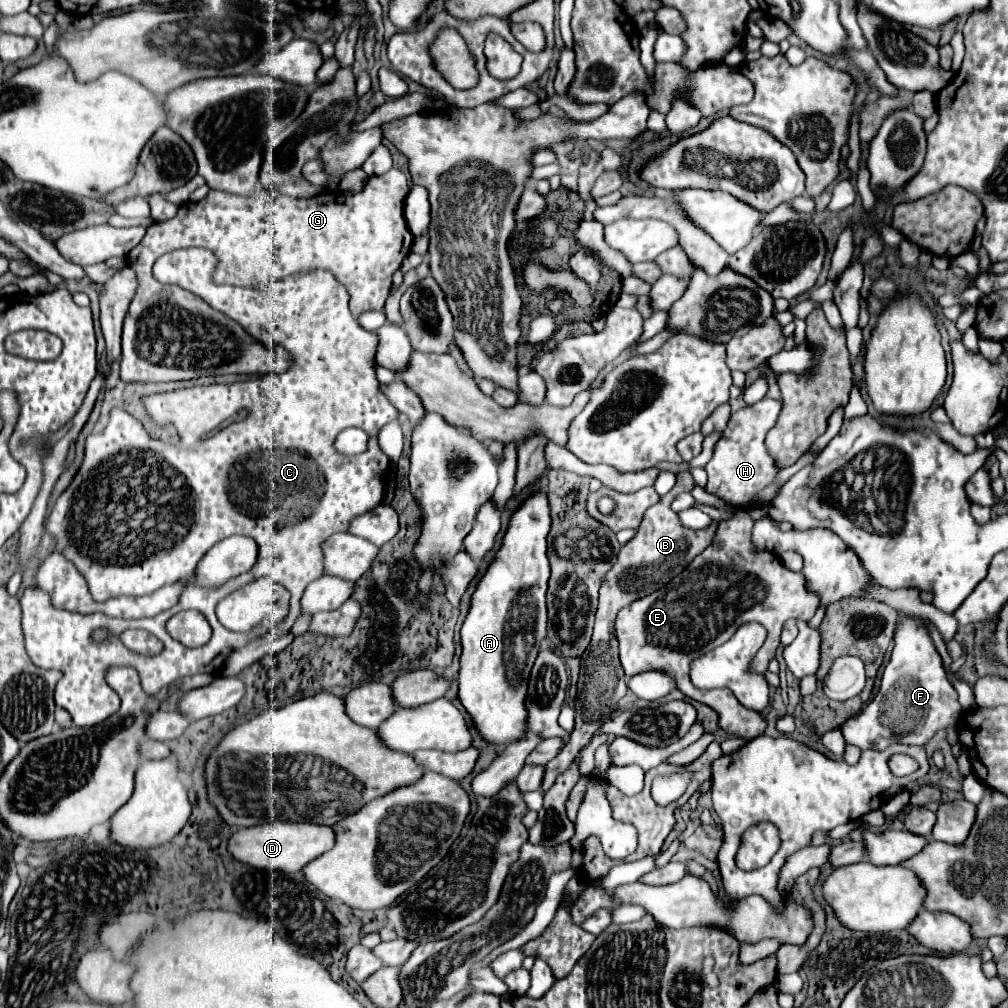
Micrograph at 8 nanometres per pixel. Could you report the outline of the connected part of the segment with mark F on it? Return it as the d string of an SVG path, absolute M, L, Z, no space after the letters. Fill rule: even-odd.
M900 616L894 628L894 642L890 664L882 674L880 692L866 708L862 708L860 714L842 724L846 744L854 744L860 750L882 750L892 742L924 746L936 732L956 726L964 714L964 708L958 702L958 692L946 676L944 662L926 624L918 618Z

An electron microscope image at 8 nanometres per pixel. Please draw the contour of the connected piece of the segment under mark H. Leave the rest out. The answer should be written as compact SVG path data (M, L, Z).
M762 398L760 402L756 402L752 406L732 412L726 430L720 434L718 442L714 444L712 460L706 466L706 472L708 472L706 492L728 500L736 508L748 508L754 494L760 492L764 486L768 486L774 480L778 470L764 446L764 438L766 438L768 430L776 424L780 408L782 408L782 404L778 400Z

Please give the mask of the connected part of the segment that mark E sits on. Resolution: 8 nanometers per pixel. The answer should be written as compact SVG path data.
M738 510L728 520L718 522L712 544L700 552L700 556L696 556L684 572L672 578L664 588L622 608L616 618L619 659L628 678L648 670L666 672L674 678L680 692L718 712L722 730L738 734L746 740L764 734L766 720L744 708L728 688L696 688L690 682L690 662L700 650L708 652L724 644L742 624L758 622L766 626L768 632L764 646L756 652L754 660L756 672L762 674L776 654L784 622L788 618L802 618L802 614L812 618L818 608L818 598L806 592L804 576L800 572L790 572L770 552L752 552L752 524L754 520L746 510Z

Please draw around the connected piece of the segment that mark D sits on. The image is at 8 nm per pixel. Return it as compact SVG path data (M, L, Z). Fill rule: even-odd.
M268 822L262 826L240 828L228 840L228 852L238 860L258 870L282 870L298 872L316 856L328 852L334 846L334 832L330 826L312 822Z

